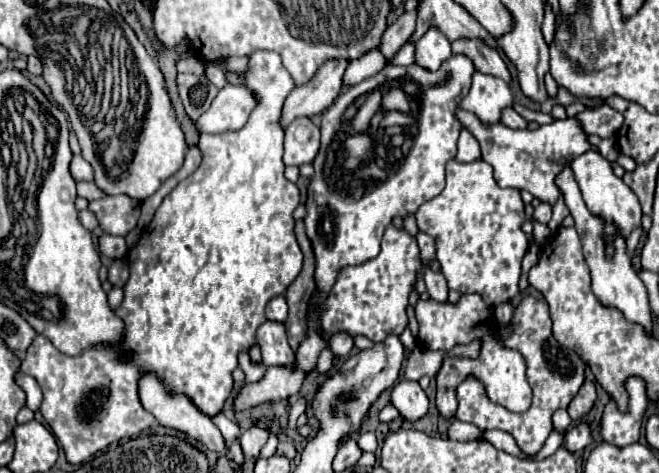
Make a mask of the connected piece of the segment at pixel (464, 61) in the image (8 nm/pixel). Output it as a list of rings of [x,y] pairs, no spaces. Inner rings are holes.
[[[455,54],[451,56],[437,72],[431,72],[427,68],[421,68],[419,64],[411,64],[407,68],[387,64],[377,76],[363,80],[357,86],[351,86],[343,90],[333,106],[349,106],[355,102],[357,96],[363,96],[375,88],[379,88],[385,80],[397,80],[403,78],[403,72],[419,84],[419,120],[417,120],[417,134],[411,140],[411,146],[405,154],[401,154],[401,148],[385,148],[385,154],[377,154],[377,166],[359,162],[357,168],[349,170],[349,152],[345,146],[347,136],[353,132],[351,126],[343,124],[343,110],[337,112],[325,112],[321,118],[321,148],[319,154],[313,160],[315,176],[311,178],[311,184],[307,188],[307,216],[305,216],[305,232],[311,240],[313,252],[315,252],[315,294],[309,300],[307,306],[307,334],[305,340],[301,340],[299,348],[295,350],[295,362],[291,366],[269,366],[265,370],[265,376],[259,382],[247,382],[241,386],[239,394],[233,400],[235,410],[247,410],[253,406],[261,406],[275,400],[285,400],[291,396],[297,396],[307,374],[315,370],[319,354],[325,350],[325,330],[319,324],[319,316],[323,314],[321,304],[327,300],[327,292],[331,292],[337,274],[341,268],[349,264],[363,264],[379,254],[383,232],[391,226],[395,216],[409,216],[415,214],[417,208],[431,200],[431,196],[439,196],[445,184],[445,164],[447,160],[455,158],[457,154],[457,138],[461,132],[461,124],[455,118],[455,108],[459,106],[459,100],[467,96],[471,88],[471,76],[475,72],[475,66],[471,64],[469,56]],[[329,216],[335,230],[333,236],[321,236],[319,226],[321,218]]]

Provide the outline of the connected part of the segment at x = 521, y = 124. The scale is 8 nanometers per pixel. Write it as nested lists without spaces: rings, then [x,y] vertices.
[[[511,106],[501,112],[501,124],[509,126],[509,128],[527,128],[527,122]]]

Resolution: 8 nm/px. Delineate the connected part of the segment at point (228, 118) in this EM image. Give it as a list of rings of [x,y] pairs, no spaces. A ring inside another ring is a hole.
[[[225,84],[219,94],[215,96],[211,108],[197,120],[199,132],[225,132],[225,130],[239,130],[249,114],[253,112],[257,100],[255,92],[251,92],[243,84]]]

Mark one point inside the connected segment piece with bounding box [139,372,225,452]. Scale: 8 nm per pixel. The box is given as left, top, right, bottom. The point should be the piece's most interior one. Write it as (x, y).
(178, 411)

